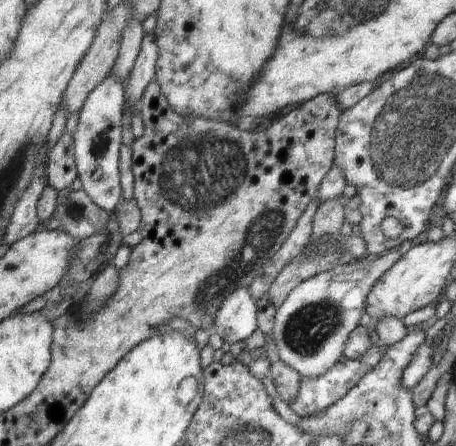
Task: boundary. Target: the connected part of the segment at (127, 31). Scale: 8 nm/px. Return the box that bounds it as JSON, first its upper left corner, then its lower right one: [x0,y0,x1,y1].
[110,22,144,82]

